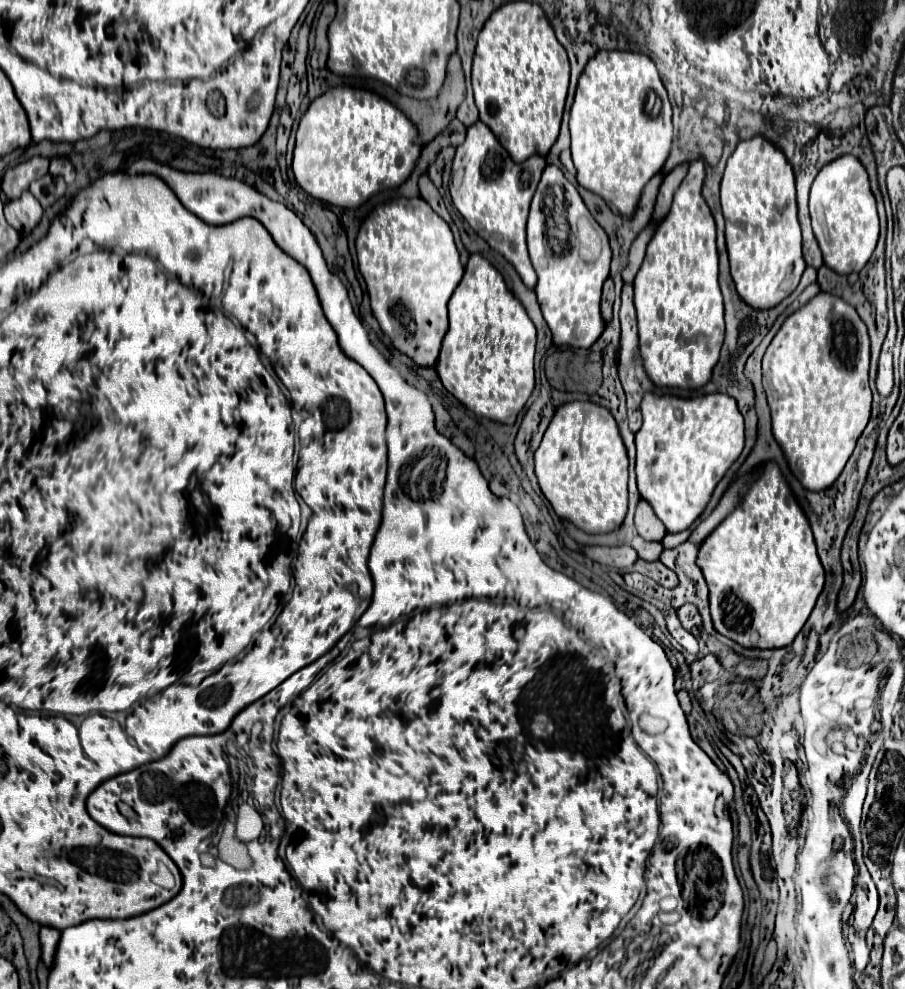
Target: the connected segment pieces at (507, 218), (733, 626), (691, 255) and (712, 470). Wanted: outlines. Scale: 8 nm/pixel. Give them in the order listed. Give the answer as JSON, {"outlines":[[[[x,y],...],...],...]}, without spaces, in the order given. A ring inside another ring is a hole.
{"outlines":[[[[477,122],[467,128],[465,142],[457,146],[449,180],[455,208],[493,250],[497,250],[507,262],[513,264],[527,288],[533,288],[537,282],[527,254],[527,212],[545,166],[547,164],[543,156],[531,156],[521,164],[513,162],[507,150],[497,142],[495,134],[483,122]]],[[[763,462],[737,508],[707,536],[697,566],[709,586],[713,626],[745,648],[783,648],[807,622],[825,582],[811,524],[775,462]]],[[[705,162],[689,164],[687,176],[675,192],[667,218],[655,230],[643,266],[633,282],[635,308],[639,320],[639,344],[645,372],[657,386],[667,388],[699,388],[711,378],[711,370],[719,360],[719,350],[725,336],[723,296],[719,290],[719,256],[715,246],[715,220],[701,194],[705,182]]],[[[645,392],[641,412],[643,426],[635,434],[639,494],[651,504],[667,532],[683,532],[701,516],[715,486],[741,454],[743,416],[735,400],[723,392],[697,398]]]]}

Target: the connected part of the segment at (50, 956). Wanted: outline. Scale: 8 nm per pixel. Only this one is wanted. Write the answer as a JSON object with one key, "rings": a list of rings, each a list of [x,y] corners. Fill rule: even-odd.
{"rings":[[[41,926],[41,934],[39,934],[39,938],[41,938],[41,960],[47,968],[51,968],[55,962],[59,936],[61,936],[59,930],[49,928],[49,926]]]}

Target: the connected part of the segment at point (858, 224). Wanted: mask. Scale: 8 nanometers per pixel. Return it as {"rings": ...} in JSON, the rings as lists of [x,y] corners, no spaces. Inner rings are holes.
{"rings":[[[851,154],[831,160],[831,164],[827,164],[819,172],[815,184],[811,186],[809,210],[825,266],[835,270],[837,274],[861,272],[861,268],[869,262],[879,238],[877,204],[869,186],[867,170],[861,160]]]}

